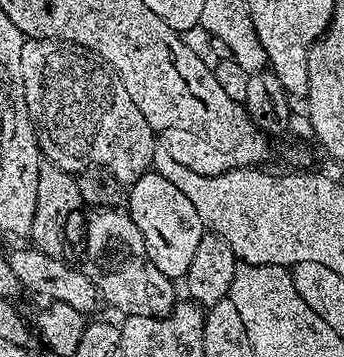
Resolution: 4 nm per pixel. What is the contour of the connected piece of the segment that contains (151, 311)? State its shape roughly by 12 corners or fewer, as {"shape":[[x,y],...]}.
{"shape":[[131,214],[88,227],[88,276],[125,316],[176,310]]}

